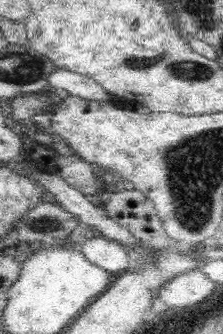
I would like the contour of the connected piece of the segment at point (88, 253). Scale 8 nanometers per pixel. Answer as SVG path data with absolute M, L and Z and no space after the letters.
M89 234L80 245L85 258L105 269L108 273L116 273L130 268L128 264L128 248L119 241L108 239L103 235Z

